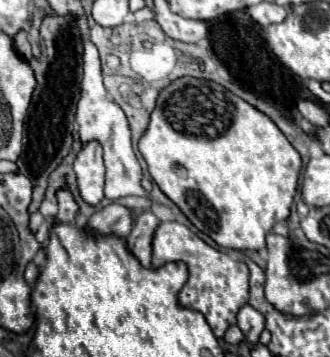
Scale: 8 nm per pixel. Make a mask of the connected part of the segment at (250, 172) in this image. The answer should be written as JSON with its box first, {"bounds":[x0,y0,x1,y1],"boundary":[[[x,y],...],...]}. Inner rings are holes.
{"bounds":[138,76,302,250],"boundary":[[[182,76],[160,92],[156,108],[150,114],[150,124],[138,142],[138,150],[144,156],[154,182],[192,220],[192,224],[208,234],[218,246],[234,250],[264,248],[264,238],[272,226],[284,222],[290,214],[302,168],[298,150],[262,110],[234,96],[218,82],[192,76]]]}

